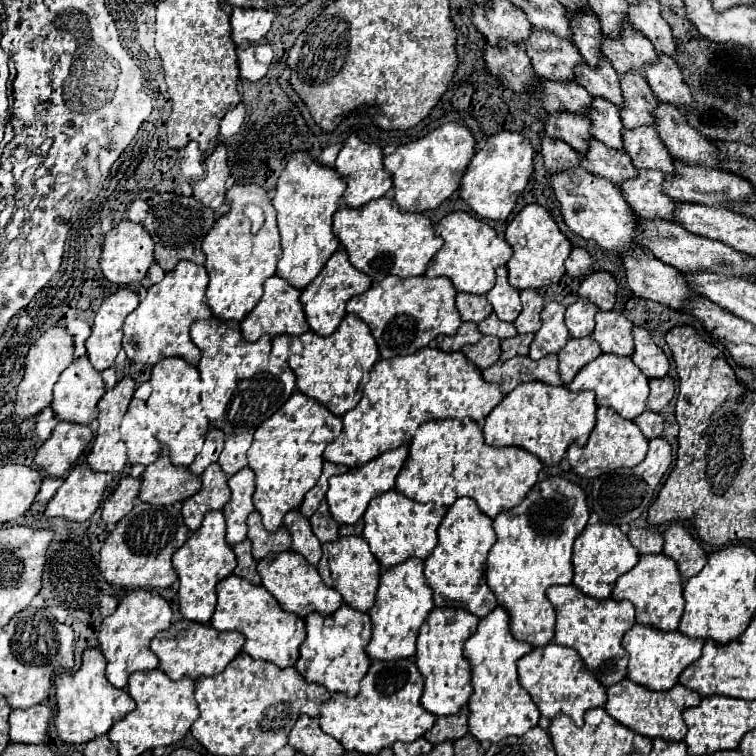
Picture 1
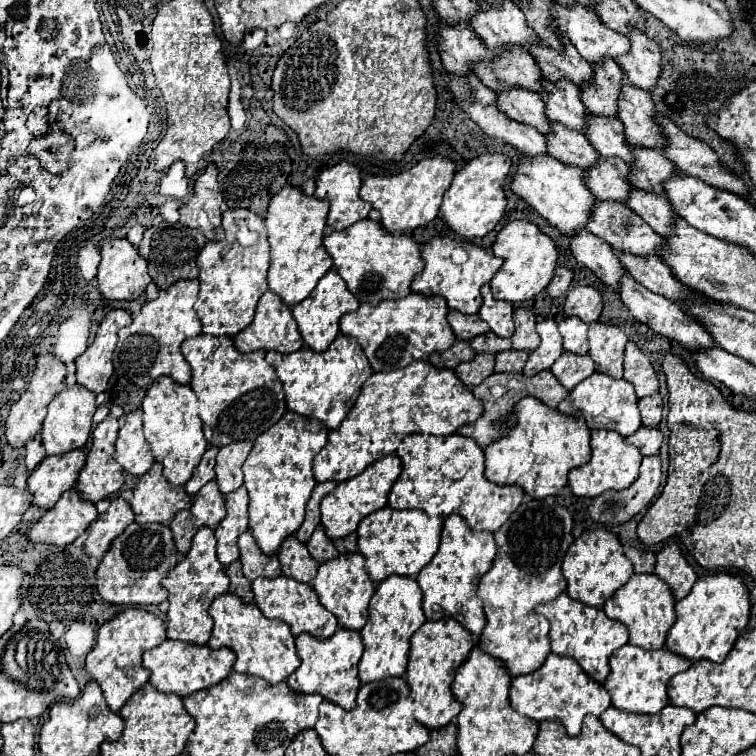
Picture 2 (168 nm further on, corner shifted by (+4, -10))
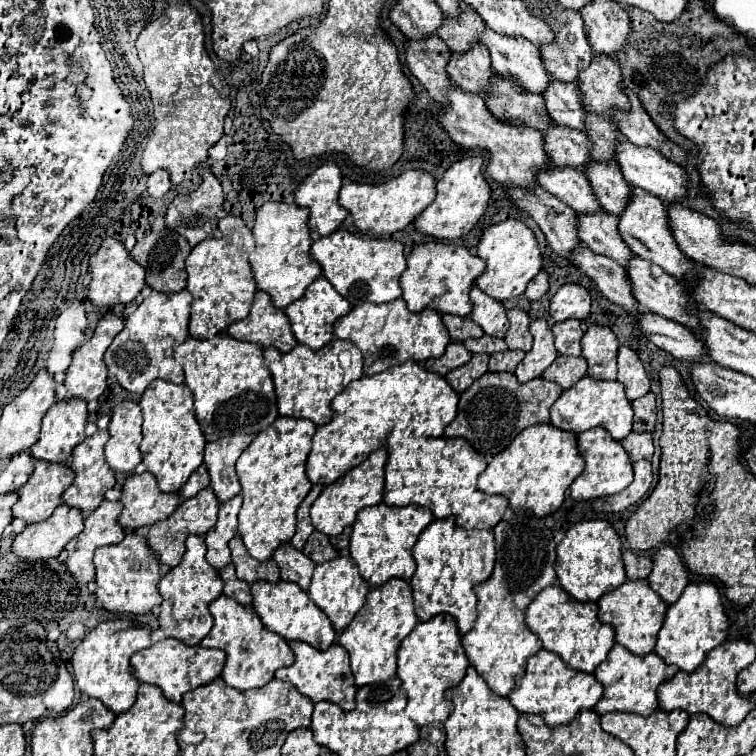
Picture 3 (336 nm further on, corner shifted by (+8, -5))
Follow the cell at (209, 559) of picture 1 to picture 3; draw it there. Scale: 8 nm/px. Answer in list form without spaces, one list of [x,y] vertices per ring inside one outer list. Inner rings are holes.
[[[190,535],[186,539],[186,553],[182,561],[170,569],[158,583],[162,595],[162,611],[160,611],[160,629],[166,637],[174,637],[184,641],[186,645],[198,645],[212,629],[212,615],[208,611],[208,603],[222,595],[224,581],[220,573],[208,565],[206,561],[206,543],[202,535]]]

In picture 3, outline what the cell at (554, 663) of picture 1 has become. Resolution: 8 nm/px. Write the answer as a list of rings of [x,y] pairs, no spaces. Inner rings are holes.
[[[540,649],[532,655],[526,663],[526,673],[518,679],[518,685],[510,691],[508,699],[520,713],[538,713],[544,717],[546,725],[568,725],[580,709],[594,709],[596,703],[602,699],[604,687],[592,673],[570,669],[562,657],[548,649]]]

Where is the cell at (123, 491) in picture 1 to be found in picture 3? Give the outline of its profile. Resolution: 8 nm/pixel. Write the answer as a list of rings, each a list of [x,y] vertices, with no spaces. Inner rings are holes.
[[[102,501],[98,509],[86,515],[84,531],[74,537],[66,549],[66,565],[80,583],[94,579],[94,551],[102,545],[114,545],[124,539],[122,525],[118,525],[118,513],[122,511],[120,501]]]

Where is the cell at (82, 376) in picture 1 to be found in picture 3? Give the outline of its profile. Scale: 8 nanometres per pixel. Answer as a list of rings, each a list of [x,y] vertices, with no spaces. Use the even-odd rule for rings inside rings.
[[[80,397],[56,401],[44,415],[40,439],[34,447],[30,447],[30,453],[36,459],[50,463],[68,461],[72,449],[86,439],[86,417],[88,409]]]

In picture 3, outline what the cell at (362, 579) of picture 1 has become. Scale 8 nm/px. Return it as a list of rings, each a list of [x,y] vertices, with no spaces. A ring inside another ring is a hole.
[[[338,555],[336,559],[316,565],[308,595],[330,617],[334,629],[340,631],[340,629],[346,629],[350,625],[350,621],[354,619],[354,615],[360,611],[360,607],[366,601],[368,591],[370,591],[370,585],[366,583],[364,577],[360,577],[358,565],[354,565],[354,559],[346,557],[346,555]]]

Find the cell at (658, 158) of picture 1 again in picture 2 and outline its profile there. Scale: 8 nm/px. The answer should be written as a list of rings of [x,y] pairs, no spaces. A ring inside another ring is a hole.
[[[588,114],[584,136],[598,150],[598,154],[618,156],[624,162],[632,162],[632,152],[622,134],[622,122],[618,122],[618,118]]]

